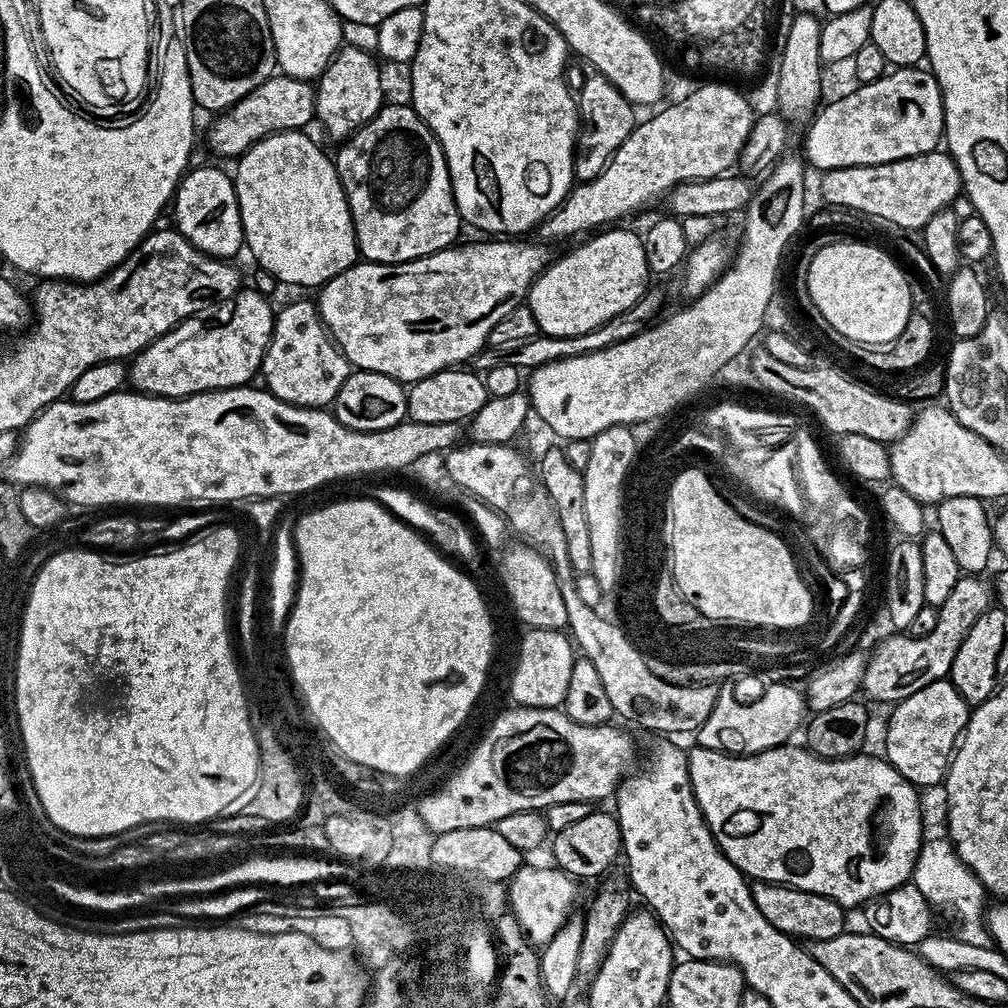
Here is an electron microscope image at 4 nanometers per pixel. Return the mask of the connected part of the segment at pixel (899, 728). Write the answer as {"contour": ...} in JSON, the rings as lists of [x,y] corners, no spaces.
{"contour":[[[919,694],[911,696],[891,709],[888,716],[888,729],[886,730],[886,759],[893,764],[910,783],[921,789],[928,788],[931,784],[939,785],[944,775],[948,772],[948,764],[952,761],[952,753],[958,747],[958,741],[964,735],[964,728],[968,724],[970,706],[959,698],[948,696],[928,696],[932,694]]]}

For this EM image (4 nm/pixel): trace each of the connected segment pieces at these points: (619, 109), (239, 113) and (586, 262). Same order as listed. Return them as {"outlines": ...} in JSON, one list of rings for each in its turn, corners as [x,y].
{"outlines":[[[[591,66],[585,67],[584,81],[578,88],[578,111],[580,113],[580,131],[576,137],[576,174],[575,179],[583,182],[599,175],[611,160],[618,146],[638,123],[637,109],[614,87],[606,77]]],[[[273,74],[262,86],[250,90],[246,98],[228,109],[208,128],[208,144],[220,156],[239,158],[260,140],[273,136],[275,132],[299,131],[305,129],[310,120],[315,119],[315,87],[307,80],[294,79],[292,76]]],[[[624,226],[597,231],[588,238],[593,240],[585,239],[580,242],[585,244],[578,245],[561,260],[553,259],[532,283],[526,306],[534,314],[543,335],[586,334],[630,310],[642,299],[650,281],[644,241],[639,231],[627,232],[620,227]]]]}

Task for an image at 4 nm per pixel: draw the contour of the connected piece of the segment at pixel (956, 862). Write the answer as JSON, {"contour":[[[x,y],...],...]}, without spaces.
{"contour":[[[945,837],[927,839],[921,845],[911,881],[920,890],[922,896],[937,911],[944,910],[954,914],[956,930],[954,936],[960,941],[978,947],[991,947],[991,936],[986,921],[986,889],[980,879],[958,858],[956,848]]]}

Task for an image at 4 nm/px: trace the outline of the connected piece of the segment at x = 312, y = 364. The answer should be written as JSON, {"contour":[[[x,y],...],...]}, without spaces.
{"contour":[[[307,298],[290,300],[275,313],[272,325],[272,337],[268,343],[268,349],[264,352],[262,365],[263,383],[267,391],[287,404],[297,404],[300,408],[327,409],[335,401],[338,390],[342,390],[342,382],[346,382],[350,371],[350,365],[343,352],[336,346],[335,340],[328,334],[320,319],[320,309]]]}

